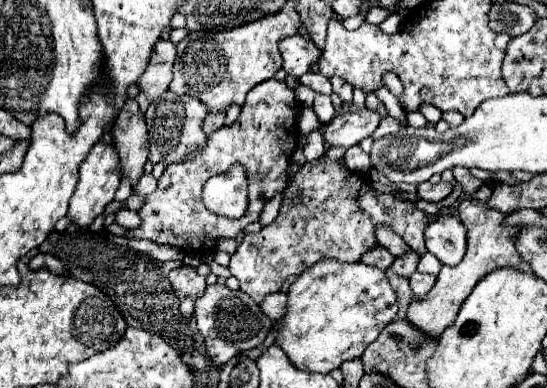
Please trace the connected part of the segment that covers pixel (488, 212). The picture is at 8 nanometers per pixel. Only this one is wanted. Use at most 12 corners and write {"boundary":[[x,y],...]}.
{"boundary":[[474,198],[458,206],[468,242],[406,320],[434,340],[482,276],[530,272],[514,248],[518,226]]}

